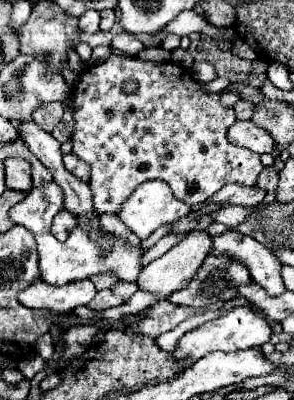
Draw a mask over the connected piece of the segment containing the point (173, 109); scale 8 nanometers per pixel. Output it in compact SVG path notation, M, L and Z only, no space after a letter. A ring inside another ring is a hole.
M111 55L105 63L99 63L99 65L89 65L81 75L79 75L79 79L77 79L77 85L75 85L75 131L73 131L73 135L71 135L71 141L73 141L73 153L79 157L79 159L83 159L83 161L87 161L89 165L91 165L91 181L89 181L89 187L91 187L91 193L93 193L93 205L95 205L95 213L97 215L103 215L103 213L119 213L119 209L115 209L115 205L121 205L125 199L127 199L127 195L131 195L131 191L137 187L137 185L141 185L143 181L149 181L149 179L161 179L161 181L165 181L165 183L169 183L171 185L171 189L173 189L173 195L177 197L177 199L183 199L185 203L189 203L189 205L197 205L197 203L205 203L215 191L219 191L223 185L227 185L227 183L239 183L239 185L247 185L247 187L251 187L251 185L255 185L255 181L257 181L257 177L259 177L259 173L261 173L261 169L263 169L263 163L261 163L261 159L259 159L259 155L257 153L253 153L253 151L247 151L247 149L243 149L243 147L235 147L235 145L231 145L229 141L227 141L227 129L235 123L235 109L233 109L233 105L223 105L221 101L219 101L219 97L221 97L221 93L207 93L207 91L203 91L203 85L199 83L199 81L195 81L193 79L193 75L191 75L191 71L189 69L185 69L185 67L181 67L181 65L175 65L175 63L159 63L159 65L155 65L155 63L145 63L145 61L139 61L139 59L135 59L135 57L117 57L117 55ZM125 79L135 79L137 83L139 83L139 89L135 91L135 93L125 93L121 87L123 87L123 83L125 83Z

